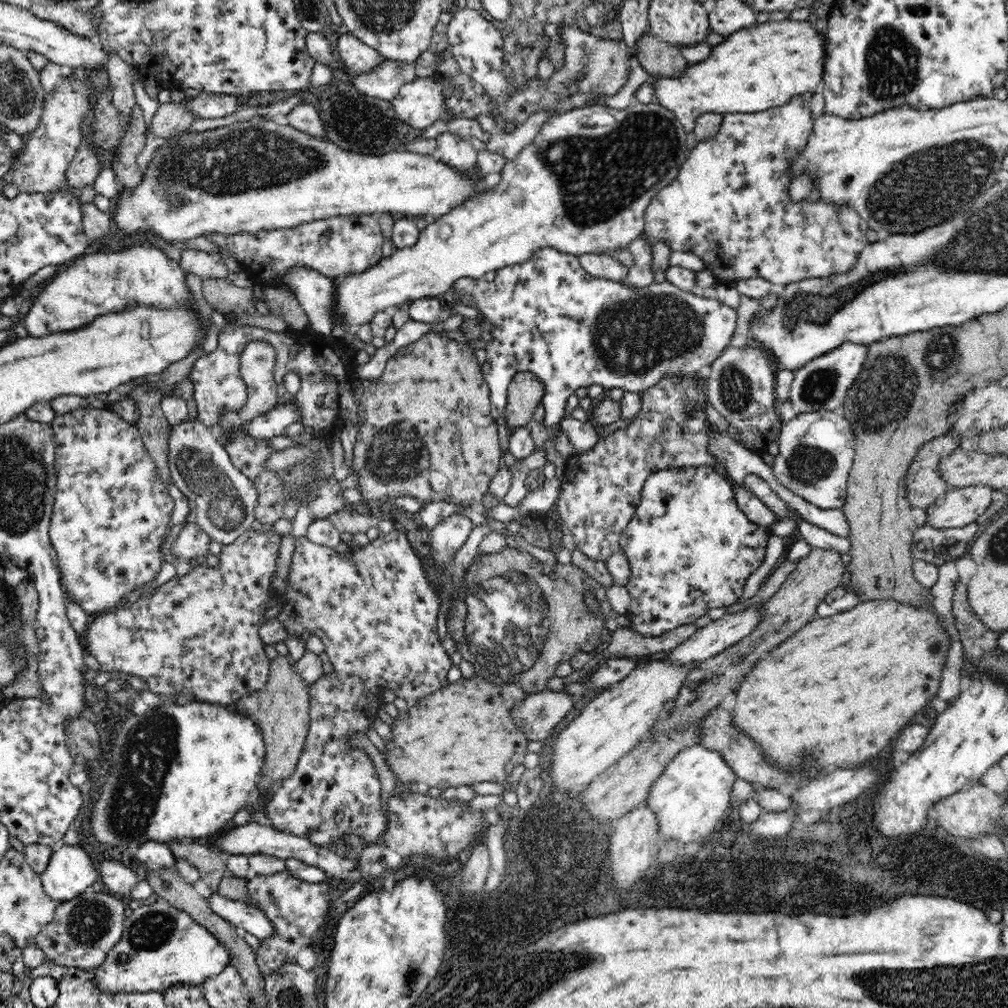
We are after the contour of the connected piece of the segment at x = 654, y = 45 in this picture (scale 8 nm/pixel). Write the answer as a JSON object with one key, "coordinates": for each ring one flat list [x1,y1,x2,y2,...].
{"coordinates":[[651,32,645,33,637,41,633,55,650,77,656,75,678,77,686,71,689,64,678,47,662,41]]}

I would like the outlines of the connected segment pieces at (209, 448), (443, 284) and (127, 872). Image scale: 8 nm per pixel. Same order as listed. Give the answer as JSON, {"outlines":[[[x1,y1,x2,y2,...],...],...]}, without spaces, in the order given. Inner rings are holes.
{"outlines":[[[188,415,180,424,169,424,168,471,174,485,188,500,196,503,198,518,195,523,212,541,230,545,251,530,256,519,256,486,233,465,215,429,204,424,198,415]],[[633,102,630,107,624,108,624,110,598,105,585,108,576,107,572,111,566,111,564,114,560,113,550,118,541,126,534,140,528,146,525,146,512,162,508,162,504,166,501,172,502,177,494,187,486,188,482,192,478,191,474,196,470,196,468,200,464,200,462,204,454,206,448,214,444,214,444,216,440,216,435,220,430,220,428,225,423,230,420,230,418,240,412,246,406,246,406,248,402,249,395,248,390,256,382,256,374,266,366,268,364,272,354,272,354,274,344,274,343,276,330,278,332,289,334,289,332,298,335,300,334,322,332,322,330,337,339,340,348,339,352,342,352,346,355,349,360,348,363,342,357,338,356,332,358,332,362,324,370,323,376,312,392,312,401,306,407,305,409,301,438,297,443,292,446,292,450,286,453,286,457,280,483,278,486,272,497,271,502,267,528,260,541,248,550,247,577,257,582,254,592,253,600,255,600,252,610,252,614,248,627,248,635,238,642,235,644,230,644,212,648,204,650,204,652,197,678,177,684,162,688,159,690,150,686,143,686,136,687,132,683,124,676,118,676,115,654,102,651,104]],[[108,859,100,864,100,878,113,895,123,899,128,898,131,890,141,879,138,871,132,869,122,860]]]}

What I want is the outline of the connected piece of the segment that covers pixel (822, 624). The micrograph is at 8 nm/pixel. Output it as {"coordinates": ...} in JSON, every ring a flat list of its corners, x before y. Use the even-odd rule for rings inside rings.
{"coordinates":[[894,599,859,602,854,608,846,612,831,617,816,618,806,623,796,634,774,647,753,664,750,672,744,676,744,680,734,690,735,704,730,712,732,725,750,738,752,743,756,743,762,757,772,767,776,767,776,769,780,769,782,773,788,773,788,775,802,773,802,776,806,777,818,773,826,774,826,768,830,768,830,766,836,766,836,769,860,766,860,764,872,760,878,752,882,752,882,749,892,744,894,738,909,724,914,714,928,704,928,698,932,694,937,694,942,668,944,668,944,662,946,662,946,654,948,654,948,640,949,637,940,627,940,622,931,606,930,609,922,609,922,607,898,603]]}

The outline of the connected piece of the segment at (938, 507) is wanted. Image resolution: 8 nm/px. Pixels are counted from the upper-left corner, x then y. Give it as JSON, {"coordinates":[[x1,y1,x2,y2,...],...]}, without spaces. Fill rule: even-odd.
{"coordinates":[[984,485,962,487,944,492,934,504,926,507,929,528,948,530,963,528,975,522,992,502,992,488]]}

